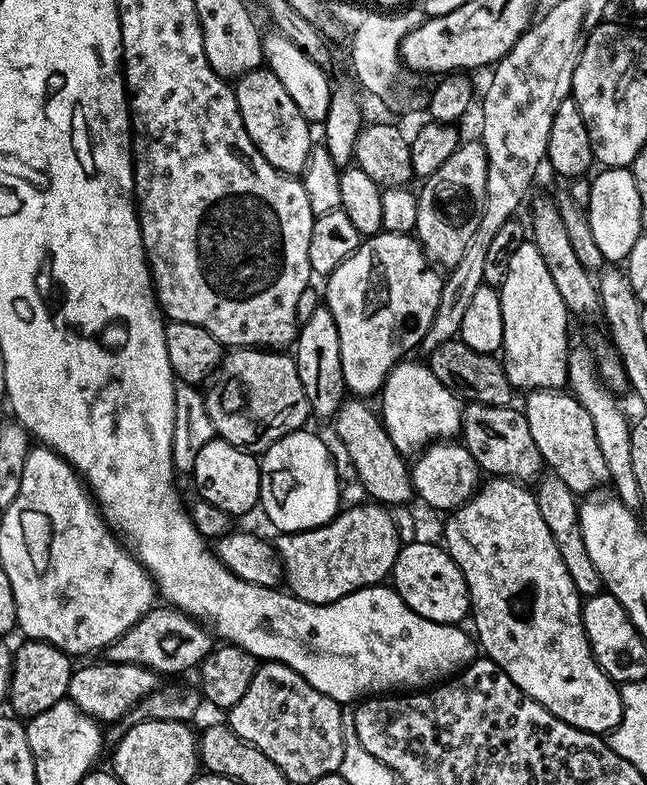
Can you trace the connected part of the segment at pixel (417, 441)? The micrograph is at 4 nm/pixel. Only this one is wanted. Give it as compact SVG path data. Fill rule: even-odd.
M405 358L392 367L384 379L378 403L384 427L390 434L390 442L394 442L396 449L408 458L423 452L430 444L448 442L459 437L464 423L464 408L460 397L446 390L446 386L434 378L427 363L420 361L419 364L412 359Z

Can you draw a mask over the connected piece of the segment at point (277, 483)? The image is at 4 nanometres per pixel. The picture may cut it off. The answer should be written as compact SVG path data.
M296 429L272 443L260 458L260 508L263 509L275 531L304 532L328 524L340 510L340 486L334 462L327 444L309 429Z

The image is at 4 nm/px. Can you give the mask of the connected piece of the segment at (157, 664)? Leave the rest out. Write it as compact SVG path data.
M154 606L147 616L140 620L126 634L109 644L106 649L106 659L115 664L137 664L148 668L161 677L172 676L175 672L188 672L199 669L203 660L214 649L214 636L199 620L187 616L180 609L171 606Z

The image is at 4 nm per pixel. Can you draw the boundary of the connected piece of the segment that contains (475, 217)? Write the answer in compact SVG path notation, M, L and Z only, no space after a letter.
M465 139L418 188L418 222L414 235L433 265L450 270L461 261L470 237L478 230L478 222L482 222L487 173L488 159L483 143L479 139Z

